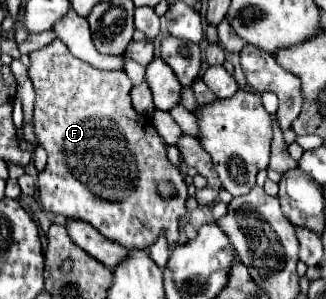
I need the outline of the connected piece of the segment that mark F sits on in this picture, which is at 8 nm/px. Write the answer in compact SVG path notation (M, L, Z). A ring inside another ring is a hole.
M54 40L50 42L48 46L36 50L30 54L30 66L28 66L28 74L32 78L32 84L34 84L34 90L36 90L36 104L34 104L34 130L36 130L36 136L38 136L38 142L40 146L48 152L48 162L44 166L44 170L38 174L38 198L44 206L44 210L48 212L56 212L56 214L62 214L66 218L80 218L88 224L92 224L104 238L108 240L114 240L122 246L126 246L128 250L130 248L148 248L160 232L168 232L168 242L174 244L178 240L178 220L186 214L186 198L188 198L188 186L180 174L180 170L176 166L170 164L170 160L166 158L166 150L164 150L164 144L158 136L158 132L154 132L154 126L150 122L150 118L146 116L140 116L134 108L132 108L132 102L130 102L130 88L132 88L132 82L130 78L126 76L126 72L110 72L110 70L96 70L94 66L90 66L88 62L82 62L78 60L74 54L70 54L70 50L60 42L60 40ZM160 184L172 184L176 188L176 194L164 198L160 192L158 192L158 186Z

